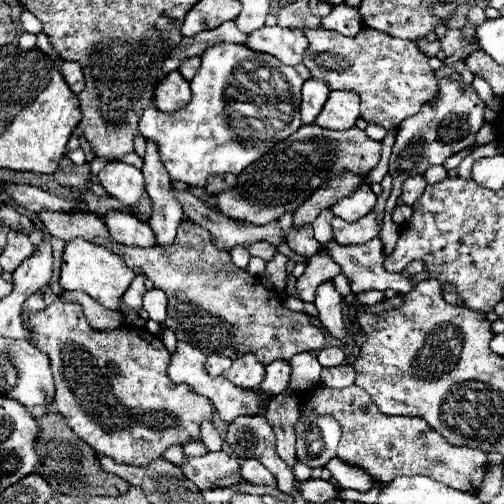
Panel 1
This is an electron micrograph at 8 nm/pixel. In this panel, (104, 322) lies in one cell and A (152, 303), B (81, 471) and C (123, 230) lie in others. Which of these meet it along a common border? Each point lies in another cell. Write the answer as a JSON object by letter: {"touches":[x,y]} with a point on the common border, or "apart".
{"A":"apart","B":"apart","C":"apart"}

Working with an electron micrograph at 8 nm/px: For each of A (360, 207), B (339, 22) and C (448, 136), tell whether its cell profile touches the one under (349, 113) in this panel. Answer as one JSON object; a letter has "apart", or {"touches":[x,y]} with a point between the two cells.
{"A":"apart","B":"apart","C":"apart"}

